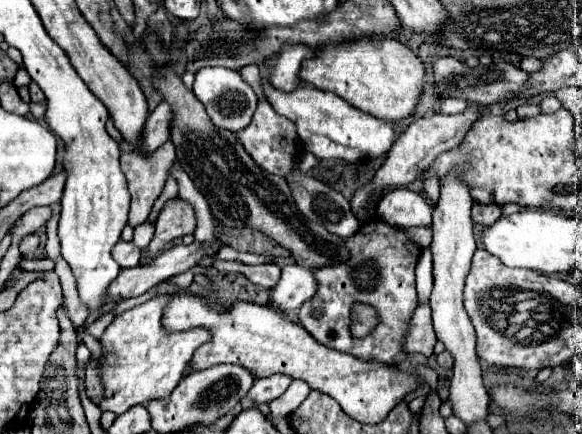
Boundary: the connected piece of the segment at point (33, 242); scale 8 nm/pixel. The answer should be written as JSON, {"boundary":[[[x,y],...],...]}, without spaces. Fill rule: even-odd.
{"boundary":[[[29,233],[19,241],[19,253],[27,255],[39,249],[39,233]]]}

